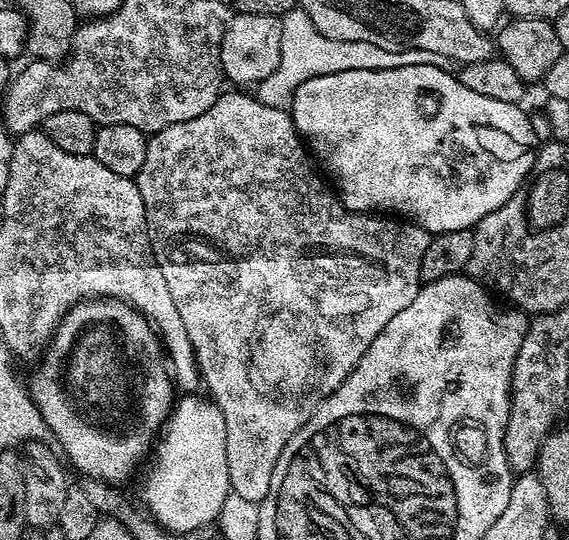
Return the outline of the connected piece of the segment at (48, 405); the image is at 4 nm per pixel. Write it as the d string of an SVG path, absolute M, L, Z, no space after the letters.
M84 299L82 302L73 305L64 314L60 324L56 326L56 331L49 339L47 347L44 348L42 358L35 364L35 367L37 366L36 372L29 379L26 379L26 386L29 395L32 396L34 405L38 405L38 409L48 425L49 432L54 436L54 439L56 435L57 441L64 449L63 454L66 456L67 462L73 468L76 466L82 474L89 475L87 477L89 480L99 481L105 485L121 485L120 483L126 482L136 470L139 472L142 464L149 458L154 447L154 440L164 424L167 423L174 406L174 394L172 395L174 380L161 355L162 344L152 324L139 311L136 311L130 304L124 303L121 299Z

